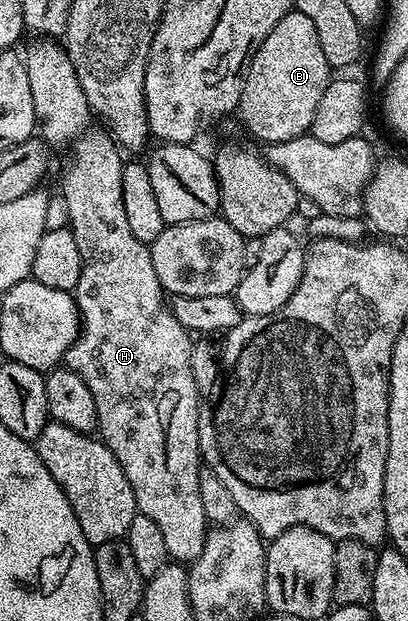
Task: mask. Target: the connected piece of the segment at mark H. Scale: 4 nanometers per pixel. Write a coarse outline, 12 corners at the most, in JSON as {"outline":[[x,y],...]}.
{"outline":[[68,49],[22,52],[38,132],[60,188],[82,274],[63,367],[99,439],[191,565],[192,345],[122,207],[126,160]]}

